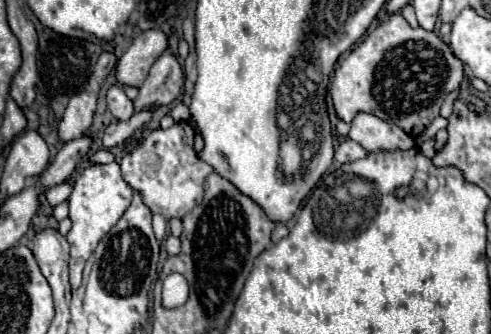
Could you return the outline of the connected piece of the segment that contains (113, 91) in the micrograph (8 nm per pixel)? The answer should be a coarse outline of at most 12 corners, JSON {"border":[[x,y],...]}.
{"border":[[122,87],[108,89],[108,109],[118,121],[128,121],[136,113]]}

